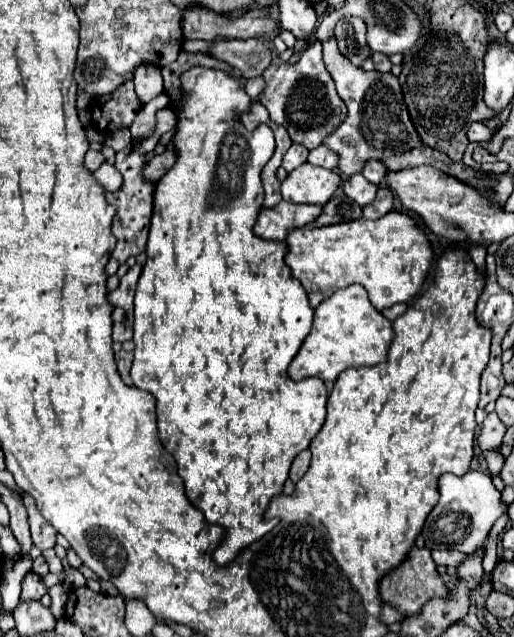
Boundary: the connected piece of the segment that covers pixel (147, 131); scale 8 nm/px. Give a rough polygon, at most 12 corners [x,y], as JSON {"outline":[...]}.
{"outline":[[153,103],[143,105],[131,123],[133,139],[147,139],[155,131]]}

